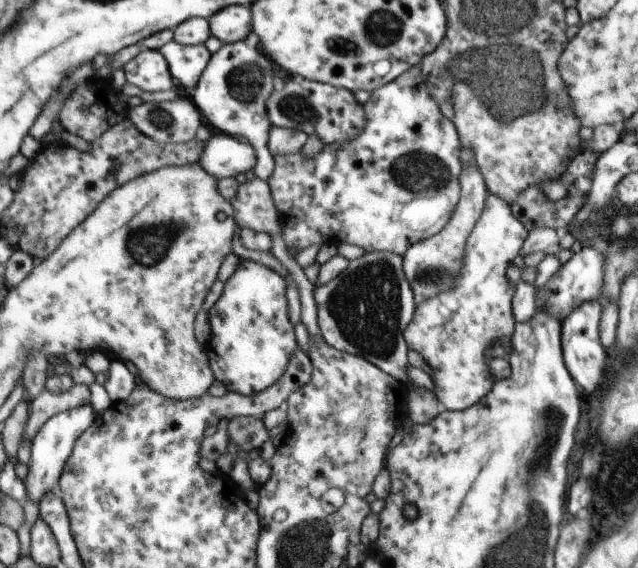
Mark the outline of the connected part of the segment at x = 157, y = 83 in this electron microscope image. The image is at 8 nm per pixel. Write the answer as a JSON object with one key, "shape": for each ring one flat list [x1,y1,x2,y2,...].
{"shape":[[147,49,124,68,127,81,149,92,172,90,177,84,162,50]]}

